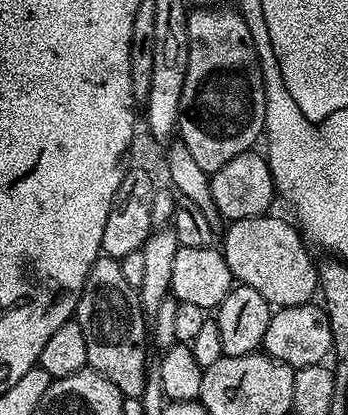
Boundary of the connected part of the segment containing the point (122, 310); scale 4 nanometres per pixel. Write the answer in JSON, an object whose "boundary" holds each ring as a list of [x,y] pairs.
{"boundary":[[[101,256],[90,268],[74,321],[81,326],[86,340],[87,365],[110,380],[125,398],[141,399],[150,365],[150,326],[140,302],[139,289],[122,276],[122,268],[115,257]]]}

